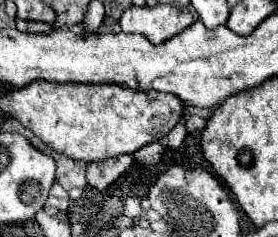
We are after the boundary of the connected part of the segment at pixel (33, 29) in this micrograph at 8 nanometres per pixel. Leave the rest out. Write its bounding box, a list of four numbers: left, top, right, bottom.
[17,19,53,33]

